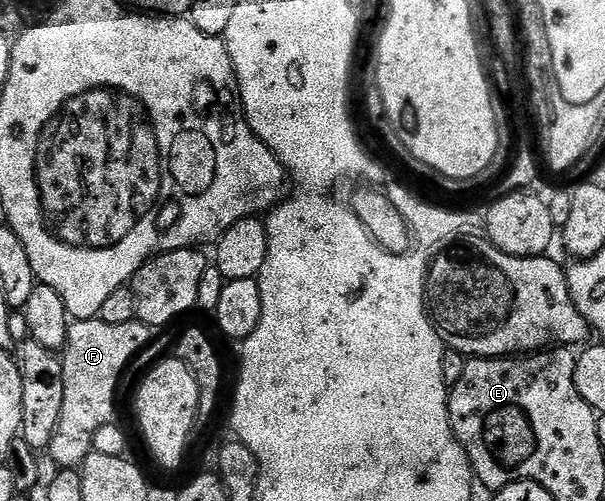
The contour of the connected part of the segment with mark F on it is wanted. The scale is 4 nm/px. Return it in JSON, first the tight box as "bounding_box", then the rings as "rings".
{"bounding_box":[48,319,152,469],"rings":[[[103,319],[73,320],[66,334],[66,346],[60,358],[64,369],[64,409],[60,409],[60,425],[52,437],[48,454],[58,462],[59,468],[78,469],[82,462],[94,450],[96,432],[104,429],[104,425],[115,422],[114,398],[118,395],[118,378],[122,370],[133,361],[150,343],[152,328],[146,323],[125,323],[124,325],[108,325]]]}

